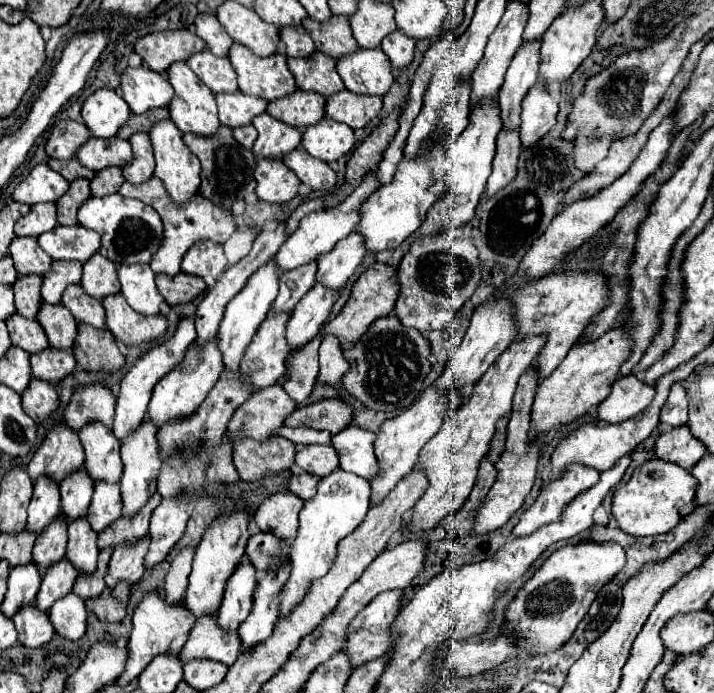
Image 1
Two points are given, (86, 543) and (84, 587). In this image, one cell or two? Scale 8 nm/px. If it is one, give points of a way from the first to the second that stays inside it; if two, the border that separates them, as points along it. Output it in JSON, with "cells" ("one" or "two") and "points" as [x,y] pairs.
{"cells":"two","points":[[78,575],[84,574],[85,576],[92,576],[92,573],[96,572],[98,564],[98,555],[100,551]]}

